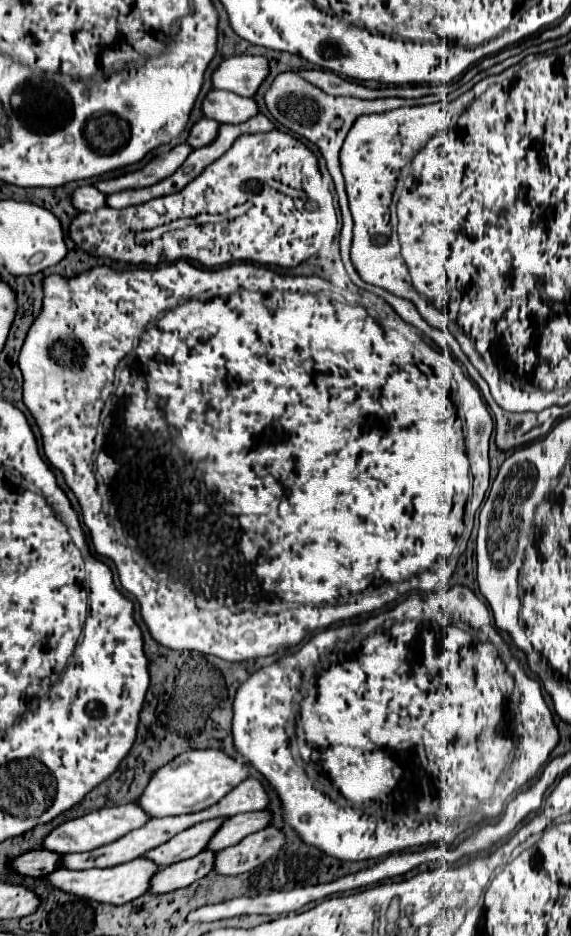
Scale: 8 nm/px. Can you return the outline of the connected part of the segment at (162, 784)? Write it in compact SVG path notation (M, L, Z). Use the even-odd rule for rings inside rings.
M189 750L173 758L169 764L165 764L153 774L147 788L143 790L143 796L139 796L137 804L141 806L141 810L147 812L149 818L191 814L219 802L245 778L247 778L245 764L229 758L227 754L219 750Z

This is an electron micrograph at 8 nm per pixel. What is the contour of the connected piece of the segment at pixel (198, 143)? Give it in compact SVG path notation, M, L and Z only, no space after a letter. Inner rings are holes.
M201 118L199 122L195 122L189 130L189 136L187 136L187 144L191 148L201 148L209 142L213 142L213 138L217 136L217 128L219 124L215 120L209 120L209 118Z

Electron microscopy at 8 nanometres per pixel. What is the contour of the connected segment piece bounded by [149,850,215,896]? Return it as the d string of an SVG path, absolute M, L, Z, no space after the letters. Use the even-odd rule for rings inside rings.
M203 850L193 858L163 868L157 876L153 876L153 884L149 884L149 894L159 896L179 888L187 888L189 884L193 884L195 880L203 878L213 870L213 856L215 852Z

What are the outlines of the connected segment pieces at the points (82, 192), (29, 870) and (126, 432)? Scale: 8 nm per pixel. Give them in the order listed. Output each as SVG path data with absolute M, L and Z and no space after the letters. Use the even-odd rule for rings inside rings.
M79 186L71 194L71 204L79 212L95 212L97 208L105 206L105 196L93 186Z
M33 850L33 852L25 852L21 856L17 856L17 860L13 860L13 864L9 864L13 868L13 872L21 874L21 876L35 876L41 878L53 870L59 868L61 856L49 850Z
M179 260L163 268L139 268L125 272L99 266L69 280L63 276L43 278L43 316L37 318L37 326L31 326L18 360L25 380L23 402L41 428L47 460L53 468L63 472L69 488L81 504L81 516L91 532L97 554L107 556L117 564L121 586L139 600L141 616L151 636L167 648L197 650L231 662L267 656L279 648L299 644L303 636L313 630L377 610L411 592L411 588L420 592L449 588L458 558L465 551L469 537L460 536L469 530L469 516L473 512L467 508L471 506L469 496L483 496L490 486L487 450L493 420L479 390L465 376L451 352L429 346L413 326L404 325L398 318L375 320L361 306L349 306L333 300L331 292L322 290L324 284L324 280L315 275L297 278L279 276L269 268L255 264L231 264L217 270L201 270L187 260ZM155 320L157 324L147 328ZM61 340L75 340L83 348L85 354L77 372L61 366L49 354L49 344L59 344ZM133 340L139 340L139 346L135 350L135 372L131 372L125 386L121 422L107 434L105 446L101 446L95 460L97 472L109 488L109 498L117 506L117 518L127 532L127 542L123 542L101 508L93 468L93 442L97 422L105 406L105 400L99 398L99 372L115 372L123 354L127 356L133 350ZM133 538L135 552L129 546Z

